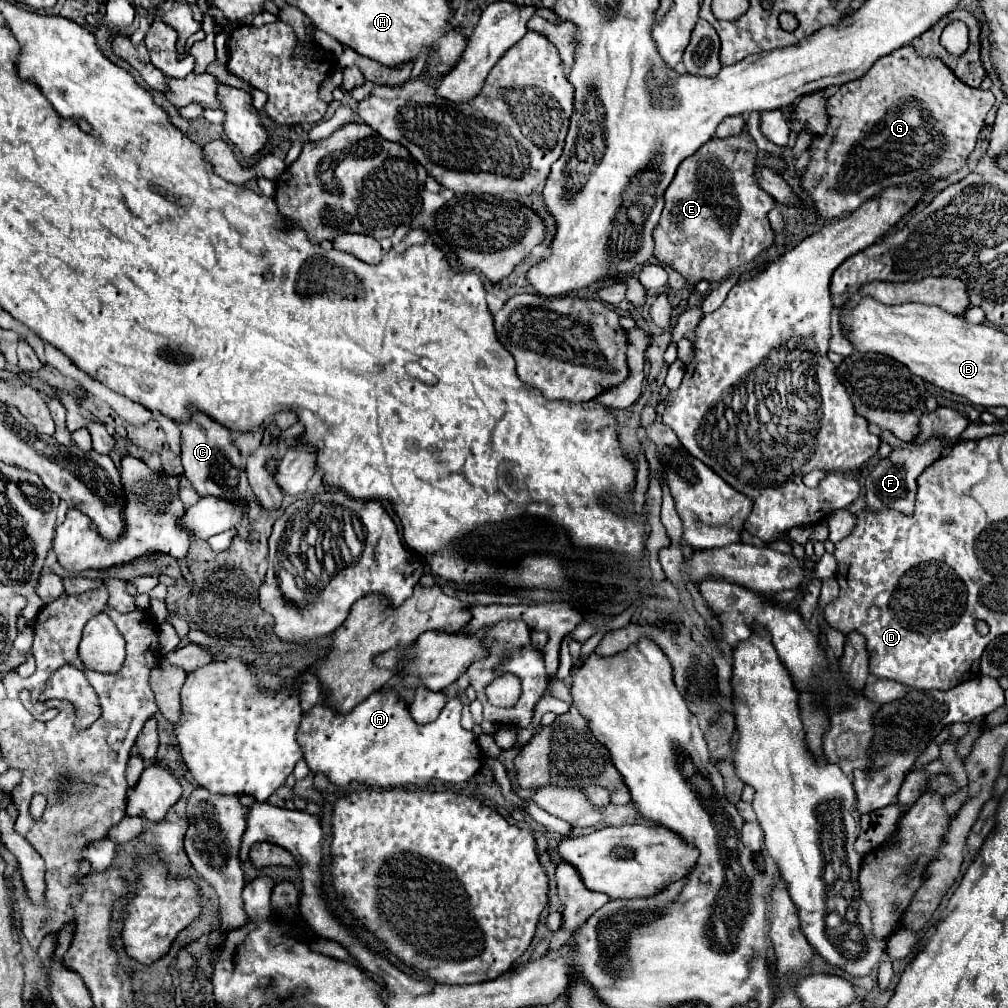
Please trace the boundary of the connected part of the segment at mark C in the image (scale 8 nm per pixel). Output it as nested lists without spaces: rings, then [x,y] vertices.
[[[194,412],[188,424],[178,424],[182,430],[182,466],[186,478],[200,496],[216,496],[230,502],[248,500],[250,486],[240,462],[240,452],[230,442],[230,430],[210,420],[206,414]]]

